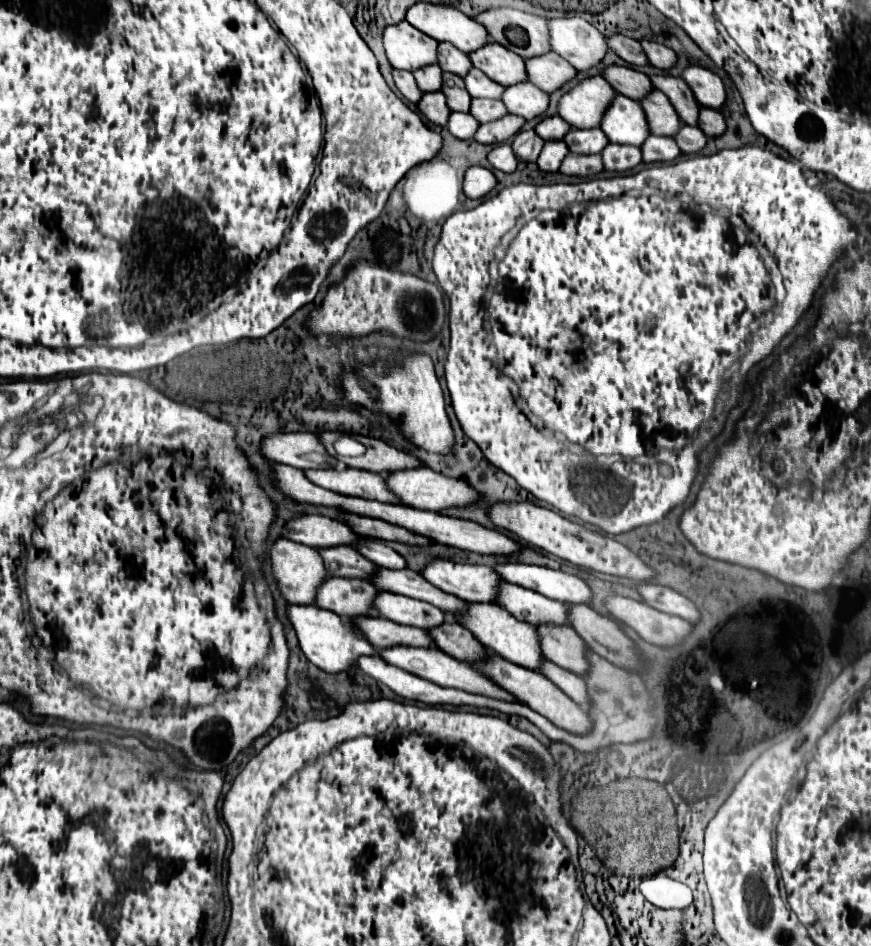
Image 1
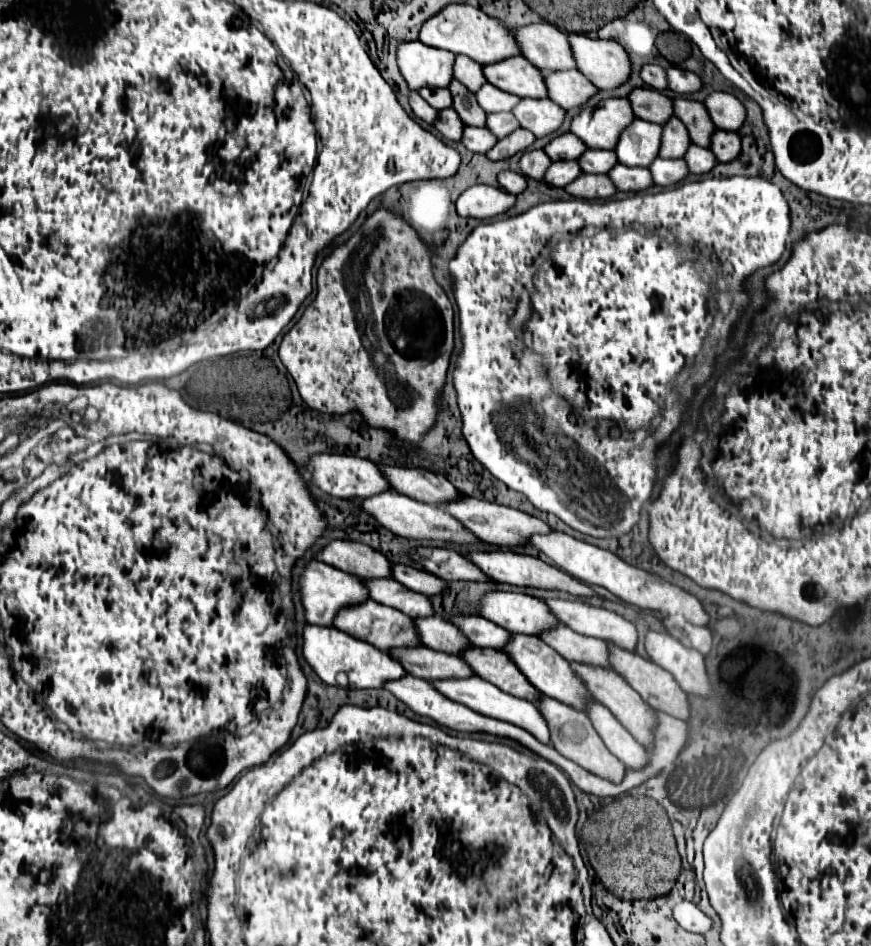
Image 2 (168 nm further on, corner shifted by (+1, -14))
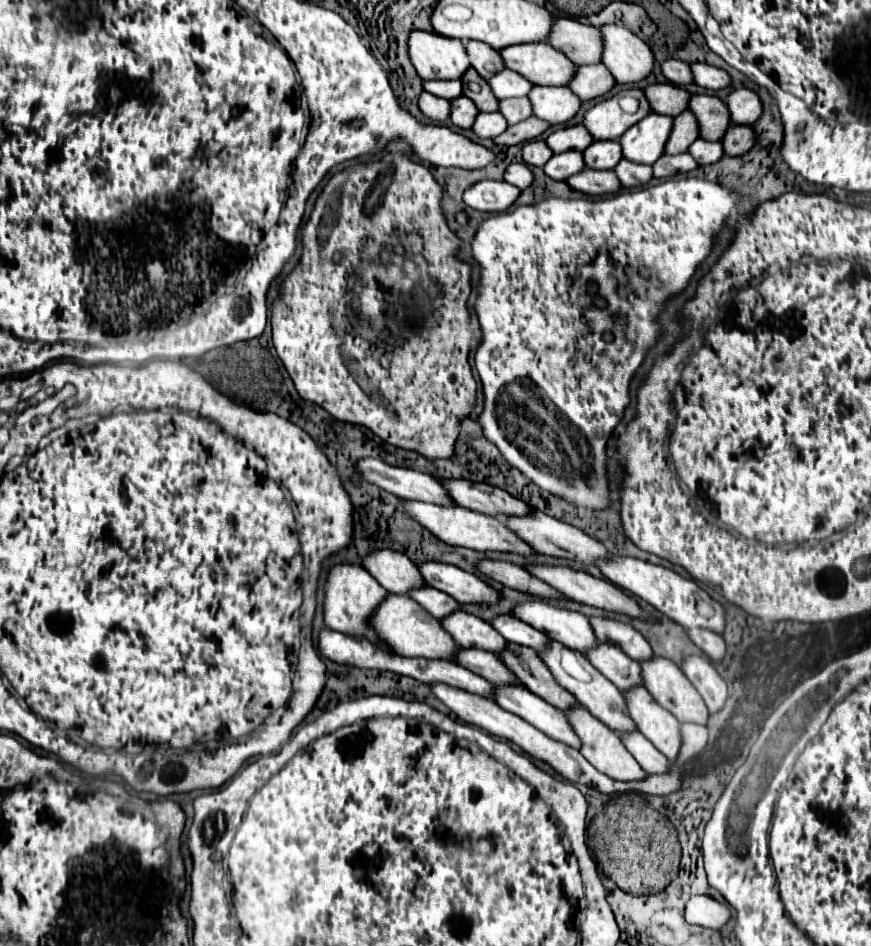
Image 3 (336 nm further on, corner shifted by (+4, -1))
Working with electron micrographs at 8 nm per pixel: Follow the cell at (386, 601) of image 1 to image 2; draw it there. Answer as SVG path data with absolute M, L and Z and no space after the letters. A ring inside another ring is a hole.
M429 616L415 620L417 630L421 634L421 642L433 650L447 652L447 654L463 654L463 650L471 648L471 642L455 624L443 620L441 616Z

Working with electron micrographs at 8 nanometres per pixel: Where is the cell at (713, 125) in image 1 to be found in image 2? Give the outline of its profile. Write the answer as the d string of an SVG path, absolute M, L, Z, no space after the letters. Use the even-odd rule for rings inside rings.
M717 130L711 138L711 150L719 162L731 162L741 154L741 138L737 132Z

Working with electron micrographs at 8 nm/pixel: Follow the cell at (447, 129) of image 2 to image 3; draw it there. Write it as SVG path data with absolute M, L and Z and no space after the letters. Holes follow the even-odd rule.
M464 95L452 99L450 103L452 103L452 107L450 107L450 119L452 119L452 123L462 127L462 129L470 129L474 119L476 119L476 115L478 115L476 105L468 97L464 97Z

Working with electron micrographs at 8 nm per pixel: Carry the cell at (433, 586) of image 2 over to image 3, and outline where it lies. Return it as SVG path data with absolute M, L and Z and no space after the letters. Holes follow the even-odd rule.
M426 561L418 565L426 585L448 593L458 603L494 603L498 593L488 587L480 577L458 569L456 565Z

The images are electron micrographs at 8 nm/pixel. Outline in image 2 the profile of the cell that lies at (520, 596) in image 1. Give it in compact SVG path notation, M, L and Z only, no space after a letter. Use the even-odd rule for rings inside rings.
M561 624L557 630L545 632L541 640L553 646L569 662L581 662L581 664L597 666L597 668L611 668L607 658L609 656L607 642L577 634L565 624Z

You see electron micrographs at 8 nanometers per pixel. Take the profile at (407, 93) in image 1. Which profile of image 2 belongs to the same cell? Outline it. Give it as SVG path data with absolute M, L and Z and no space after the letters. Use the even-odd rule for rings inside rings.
M411 92L411 98L409 98L409 104L411 104L411 108L413 108L413 112L415 112L415 116L417 118L421 118L423 122L427 122L427 124L433 124L435 120L437 120L437 110L435 108L431 108L417 92Z

